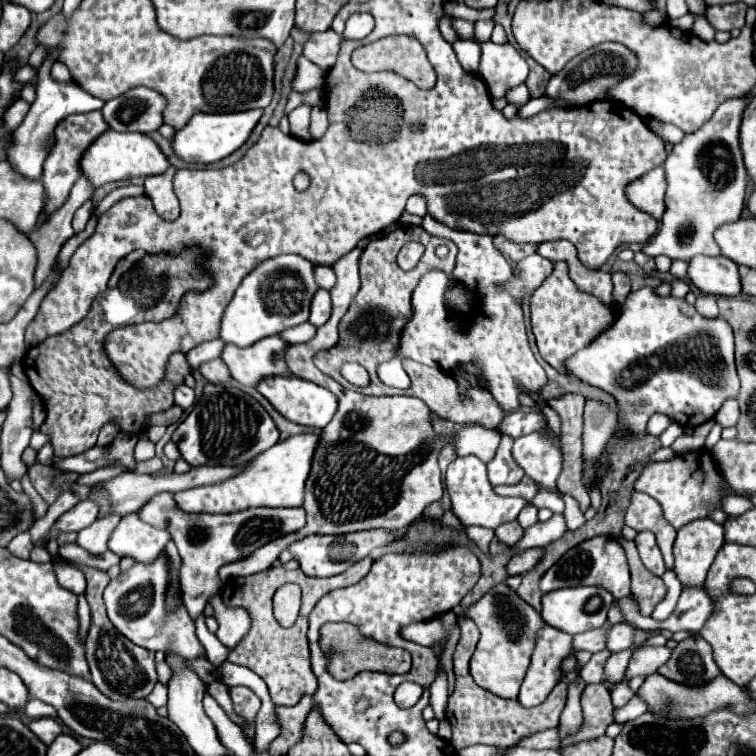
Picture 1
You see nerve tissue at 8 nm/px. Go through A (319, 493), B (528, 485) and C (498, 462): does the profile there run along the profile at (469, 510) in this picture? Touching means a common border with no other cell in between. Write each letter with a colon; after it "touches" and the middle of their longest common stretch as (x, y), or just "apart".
A: touches (473, 455)
B: touches (508, 496)
C: touches (487, 475)

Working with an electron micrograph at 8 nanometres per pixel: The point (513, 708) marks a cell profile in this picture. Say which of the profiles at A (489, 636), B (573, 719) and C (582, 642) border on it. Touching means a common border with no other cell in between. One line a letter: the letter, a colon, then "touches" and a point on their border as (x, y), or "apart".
A: touches (470, 660)
B: touches (564, 706)
C: apart

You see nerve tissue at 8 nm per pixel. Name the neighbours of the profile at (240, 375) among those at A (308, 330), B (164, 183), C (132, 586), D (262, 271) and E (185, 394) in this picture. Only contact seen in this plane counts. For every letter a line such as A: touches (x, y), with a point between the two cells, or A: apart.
A: touches (284, 339)
B: apart
C: apart
D: touches (253, 343)
E: apart

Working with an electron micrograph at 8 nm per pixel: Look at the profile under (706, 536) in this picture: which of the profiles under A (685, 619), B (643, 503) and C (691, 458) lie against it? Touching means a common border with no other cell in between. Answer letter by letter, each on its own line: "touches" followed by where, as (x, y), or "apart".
A: touches (694, 586)
B: touches (672, 550)
C: touches (693, 520)

